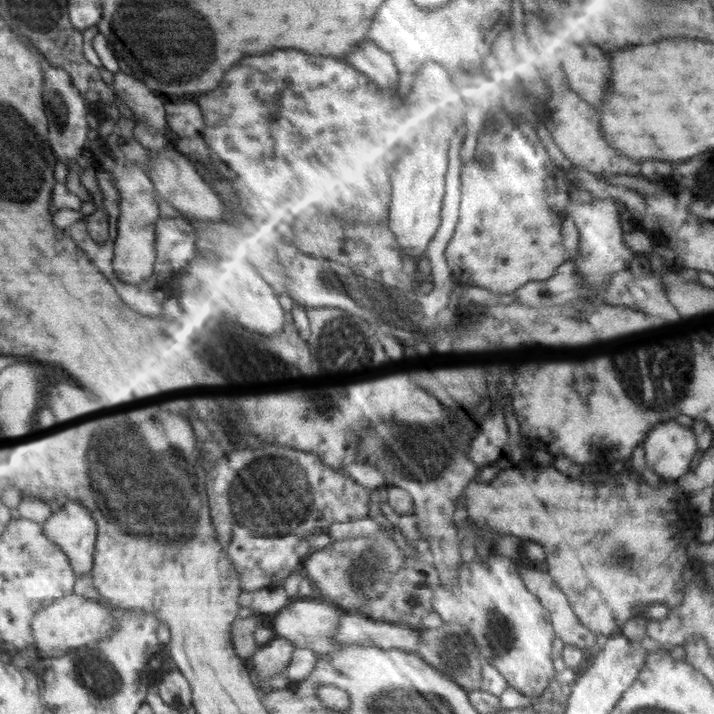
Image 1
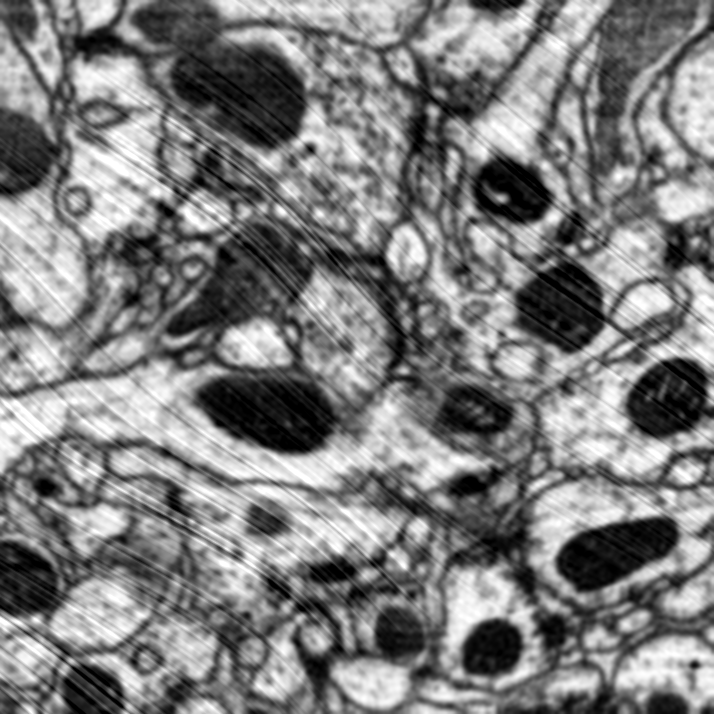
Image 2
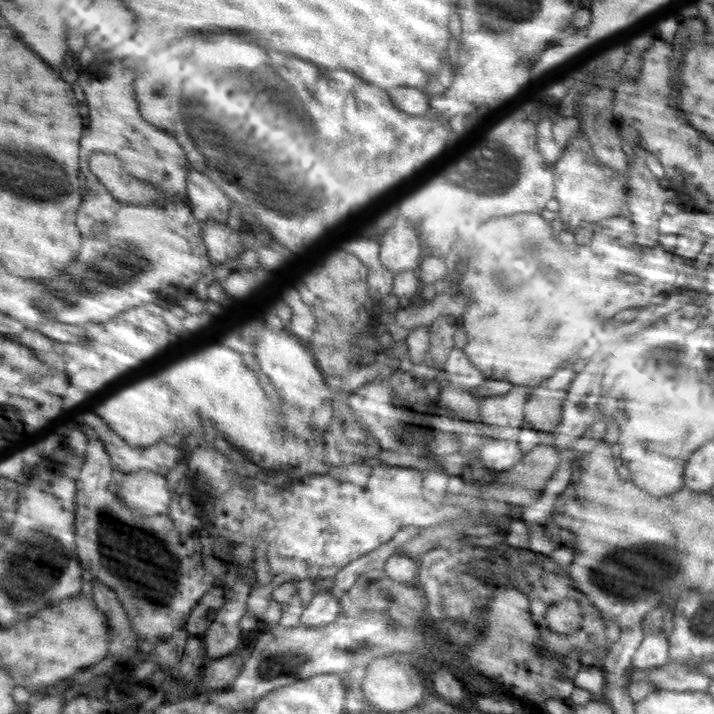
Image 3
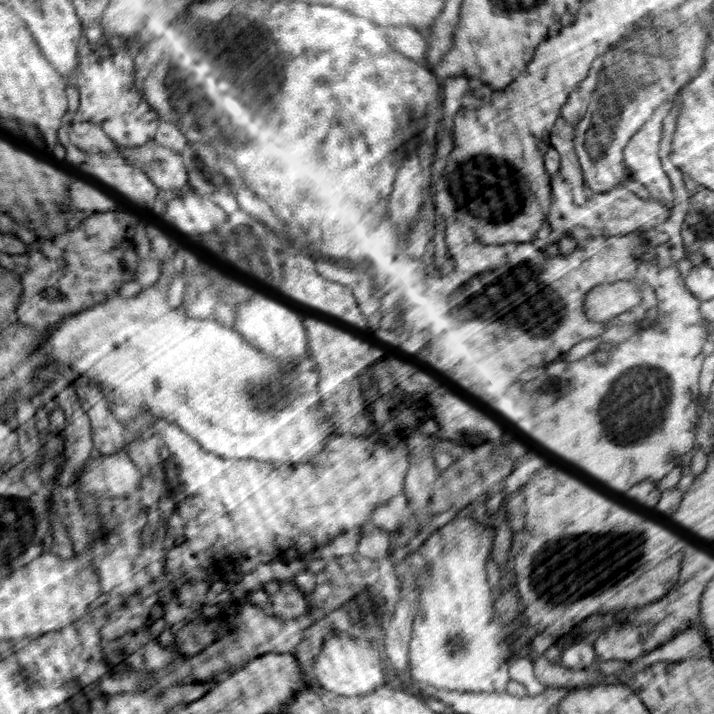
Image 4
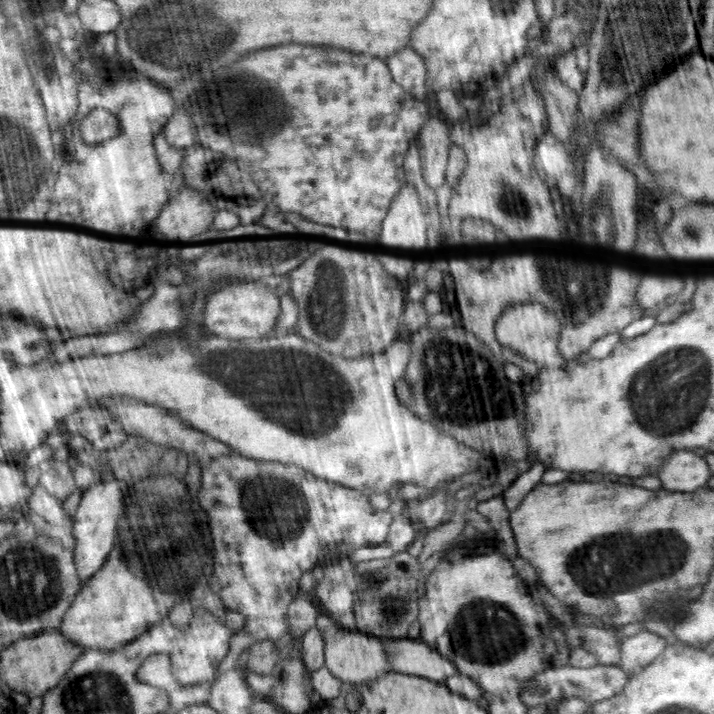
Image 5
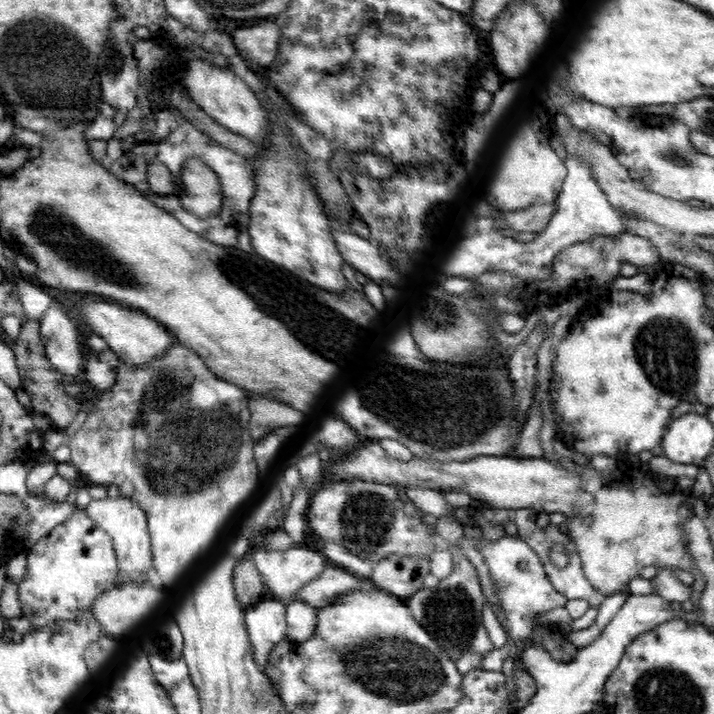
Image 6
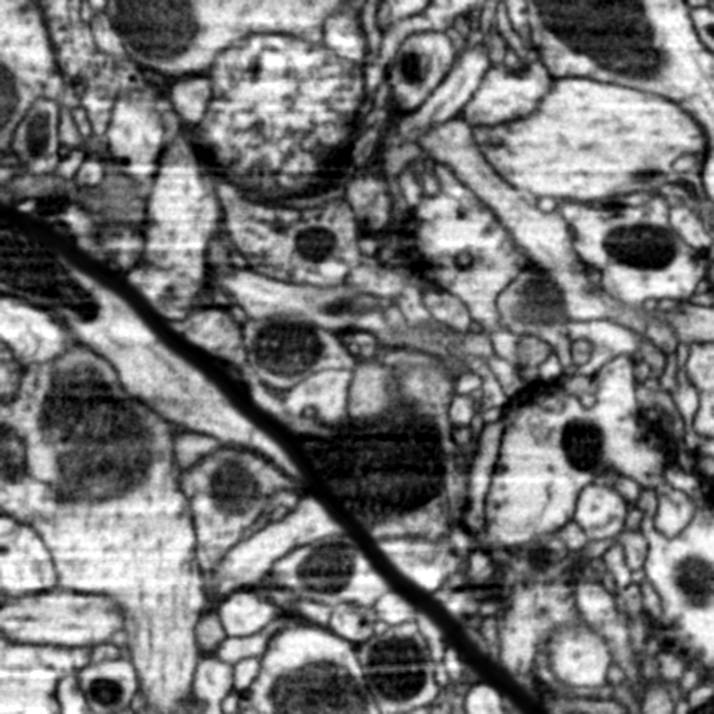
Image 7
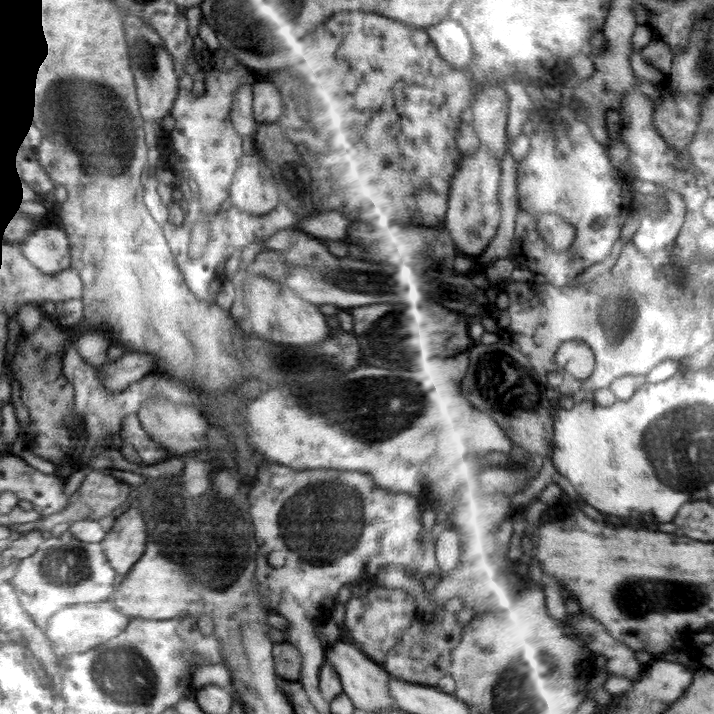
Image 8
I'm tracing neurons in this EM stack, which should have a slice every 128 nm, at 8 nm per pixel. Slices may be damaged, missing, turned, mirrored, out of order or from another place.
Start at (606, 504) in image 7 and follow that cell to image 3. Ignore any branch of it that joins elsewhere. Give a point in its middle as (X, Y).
(704, 470)

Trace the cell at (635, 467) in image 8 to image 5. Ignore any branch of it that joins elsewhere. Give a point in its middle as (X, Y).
(665, 393)

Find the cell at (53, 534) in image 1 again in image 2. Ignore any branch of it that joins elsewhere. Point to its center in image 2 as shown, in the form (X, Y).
(85, 527)

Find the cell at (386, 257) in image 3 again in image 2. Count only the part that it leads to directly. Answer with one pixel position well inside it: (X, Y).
(406, 256)

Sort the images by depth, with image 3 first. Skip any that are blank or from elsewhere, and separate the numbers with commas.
3, 4, 2, 5, 8, 1, 6, 7

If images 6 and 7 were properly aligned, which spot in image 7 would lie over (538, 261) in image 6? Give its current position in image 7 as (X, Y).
(481, 342)

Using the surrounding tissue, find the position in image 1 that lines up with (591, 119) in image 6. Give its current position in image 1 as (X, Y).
(603, 187)

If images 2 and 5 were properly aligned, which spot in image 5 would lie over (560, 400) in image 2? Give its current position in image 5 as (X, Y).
(565, 388)

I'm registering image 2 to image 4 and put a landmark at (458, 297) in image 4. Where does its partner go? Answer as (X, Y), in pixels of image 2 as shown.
(496, 308)

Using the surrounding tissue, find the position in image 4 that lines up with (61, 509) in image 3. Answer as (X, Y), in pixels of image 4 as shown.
(43, 483)

